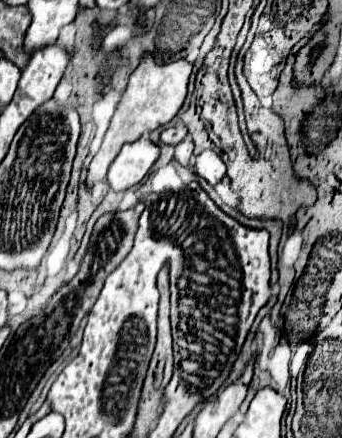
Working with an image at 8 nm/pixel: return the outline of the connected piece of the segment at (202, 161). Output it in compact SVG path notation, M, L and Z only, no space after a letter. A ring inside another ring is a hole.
M205 150L205 152L201 152L199 156L197 156L197 160L195 160L195 172L199 174L199 176L203 176L211 186L215 186L217 182L221 182L221 178L225 176L225 164L223 164L223 160L215 154L215 152L211 152L211 150Z

